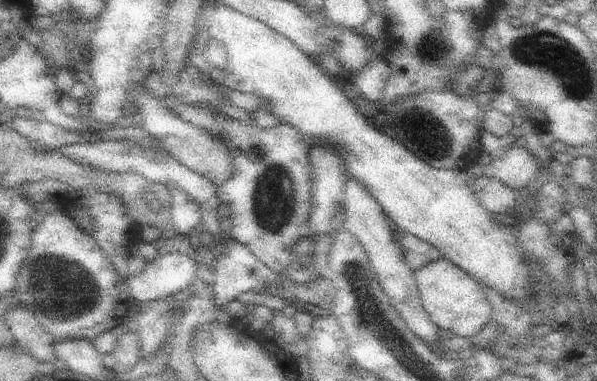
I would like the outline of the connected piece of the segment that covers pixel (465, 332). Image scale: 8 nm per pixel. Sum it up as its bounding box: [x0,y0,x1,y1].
[415,257,492,337]

